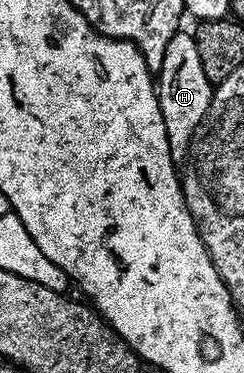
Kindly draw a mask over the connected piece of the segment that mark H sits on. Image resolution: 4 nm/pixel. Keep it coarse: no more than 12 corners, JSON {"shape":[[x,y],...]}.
{"shape":[[193,34],[164,49],[156,86],[170,151],[190,154],[214,87]]}

